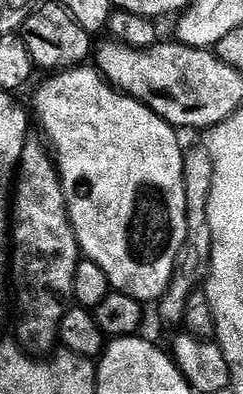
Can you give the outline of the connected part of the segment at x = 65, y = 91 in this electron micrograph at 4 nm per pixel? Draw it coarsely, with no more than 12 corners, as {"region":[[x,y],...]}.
{"region":[[95,66],[35,112],[82,255],[140,302],[187,233],[180,133]]}

